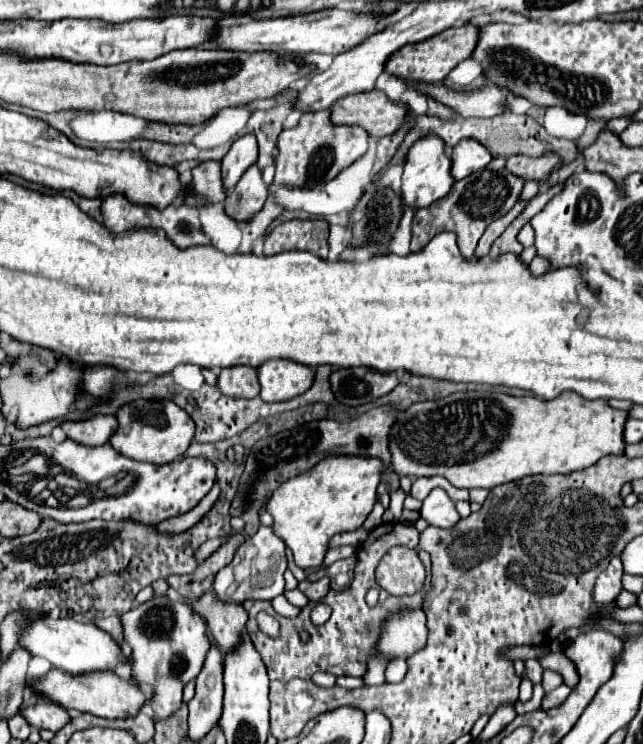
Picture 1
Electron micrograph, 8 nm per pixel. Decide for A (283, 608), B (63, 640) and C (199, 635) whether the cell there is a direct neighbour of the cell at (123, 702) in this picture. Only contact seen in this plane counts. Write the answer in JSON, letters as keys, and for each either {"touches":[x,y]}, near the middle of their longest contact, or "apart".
{"A":"apart","B":{"touches":[78,674]},"C":{"touches":[137,685]}}

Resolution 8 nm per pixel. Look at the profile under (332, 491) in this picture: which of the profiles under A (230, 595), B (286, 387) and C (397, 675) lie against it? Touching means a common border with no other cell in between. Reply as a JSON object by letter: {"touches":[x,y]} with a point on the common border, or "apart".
{"A":{"touches":[279,537]},"B":"apart","C":"apart"}

